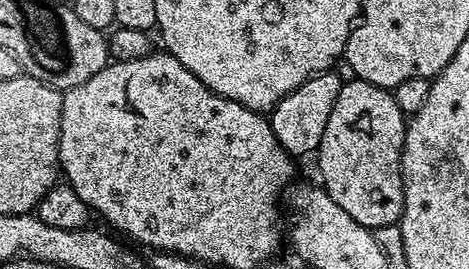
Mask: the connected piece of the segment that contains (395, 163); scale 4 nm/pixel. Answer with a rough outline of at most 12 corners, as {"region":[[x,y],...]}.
{"region":[[351,77],[317,152],[323,190],[372,229],[405,205],[405,114]]}

